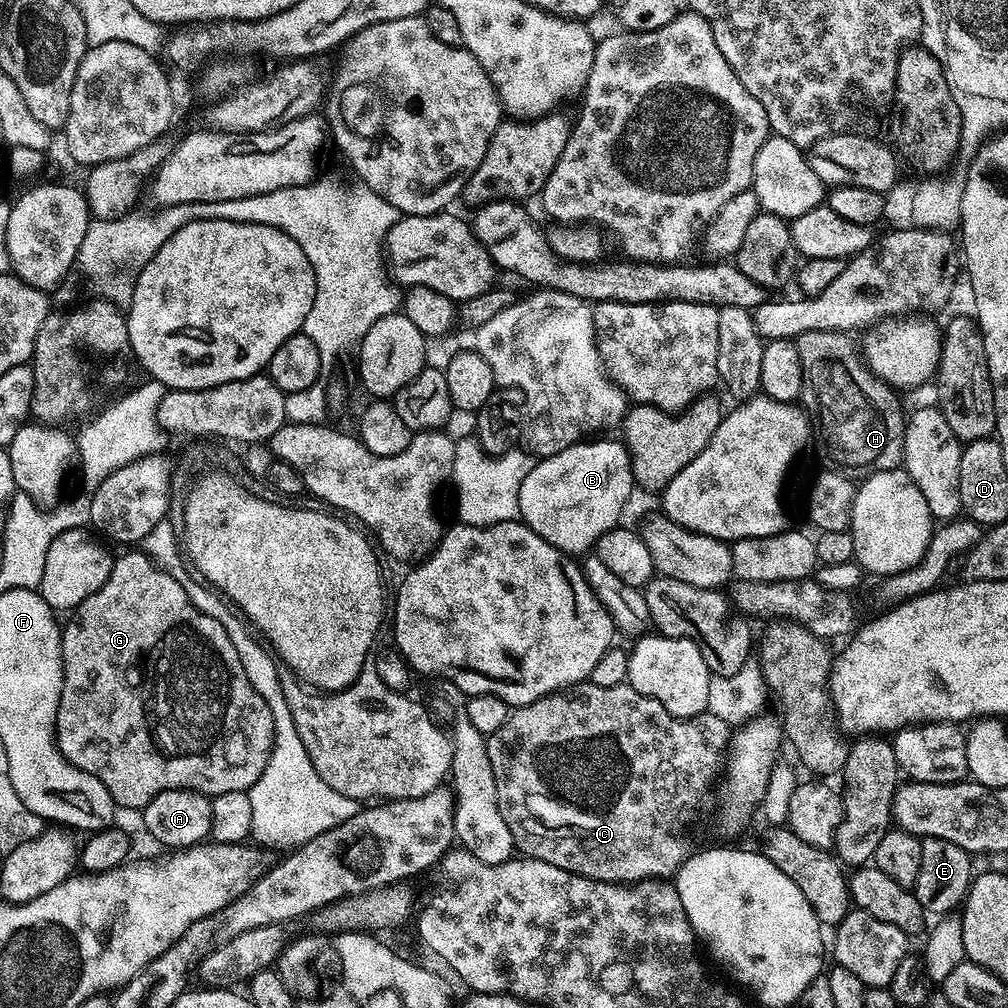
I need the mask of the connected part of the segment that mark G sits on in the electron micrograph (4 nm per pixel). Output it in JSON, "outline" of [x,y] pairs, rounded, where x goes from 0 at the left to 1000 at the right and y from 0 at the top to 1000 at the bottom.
{"outline":[[[123,546],[111,557],[109,571],[99,584],[94,585],[70,608],[71,616],[62,623],[60,640],[62,641],[62,657],[63,672],[62,673],[62,692],[58,696],[56,709],[56,739],[77,764],[85,764],[85,768],[93,768],[105,784],[109,784],[109,792],[116,803],[135,802],[141,804],[157,788],[165,784],[184,782],[189,786],[198,786],[207,792],[216,788],[229,786],[245,786],[256,776],[260,764],[264,764],[264,756],[270,747],[272,728],[272,712],[268,708],[268,700],[264,700],[264,692],[248,681],[248,673],[244,673],[244,665],[240,665],[240,653],[236,653],[236,645],[232,645],[232,637],[228,637],[228,629],[208,609],[200,609],[188,597],[185,585],[177,581],[177,577],[164,567],[146,548],[142,546]]]}

